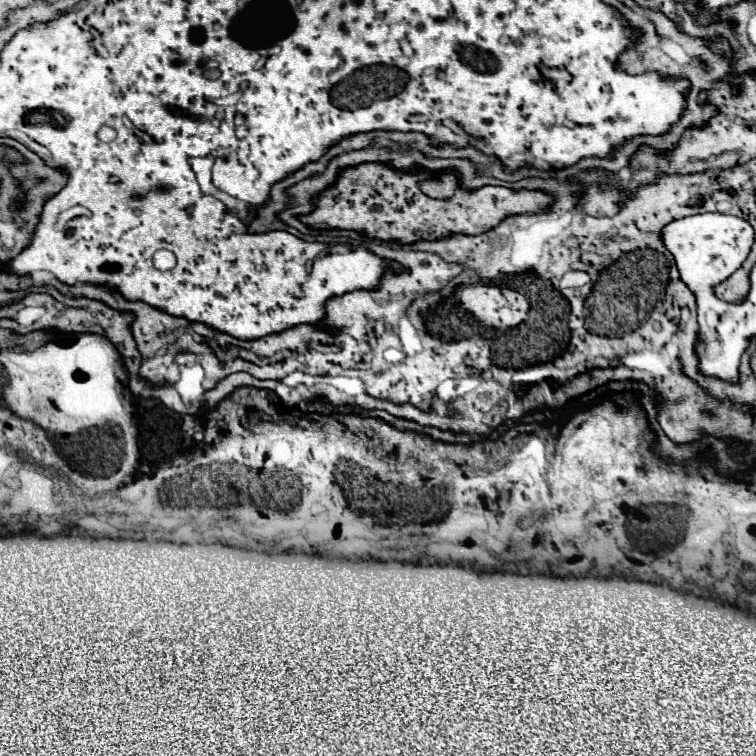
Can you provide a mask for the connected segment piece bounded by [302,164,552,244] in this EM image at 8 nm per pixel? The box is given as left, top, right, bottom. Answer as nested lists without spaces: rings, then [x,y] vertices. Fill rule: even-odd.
[[[360,164],[358,168],[348,168],[340,174],[338,182],[328,188],[324,194],[316,198],[316,210],[302,218],[304,224],[310,228],[342,228],[342,230],[358,230],[366,236],[378,238],[378,240],[398,240],[402,244],[412,244],[420,238],[444,238],[448,234],[480,234],[490,228],[494,228],[498,222],[502,222],[510,214],[536,214],[548,210],[552,204],[552,196],[542,192],[514,192],[500,186],[486,186],[474,192],[468,190],[456,190],[448,200],[438,200],[426,196],[416,182],[416,174],[408,172],[396,172],[390,166],[384,164]]]

